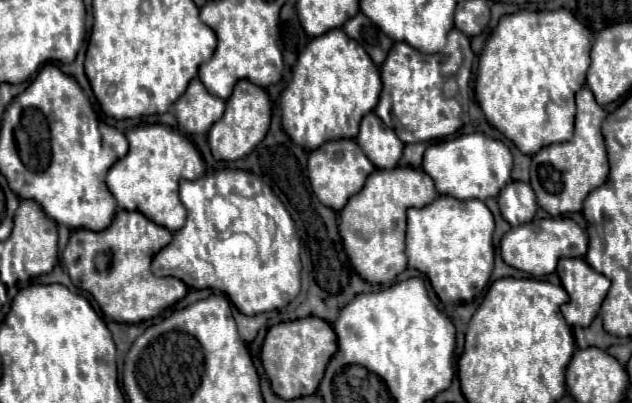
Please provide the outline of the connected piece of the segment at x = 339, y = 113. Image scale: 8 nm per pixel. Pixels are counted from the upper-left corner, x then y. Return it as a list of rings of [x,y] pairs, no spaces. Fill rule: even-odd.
[[[335,28],[313,38],[299,54],[293,80],[279,98],[281,124],[289,138],[305,150],[315,150],[333,138],[355,138],[361,118],[377,106],[379,94],[377,66],[361,44],[353,42],[341,28]]]

